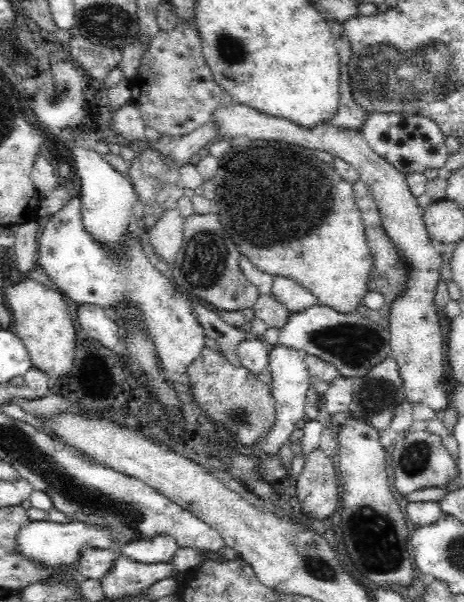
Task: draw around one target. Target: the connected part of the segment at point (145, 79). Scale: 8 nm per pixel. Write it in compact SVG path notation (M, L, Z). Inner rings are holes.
M178 22L173 30L167 32L159 30L157 36L153 36L150 40L141 59L141 66L131 79L129 103L138 110L145 126L154 128L160 137L181 137L193 132L196 128L209 122L209 116L211 116L213 109L217 108L221 102L223 90L214 81L203 55L201 37L192 23Z

